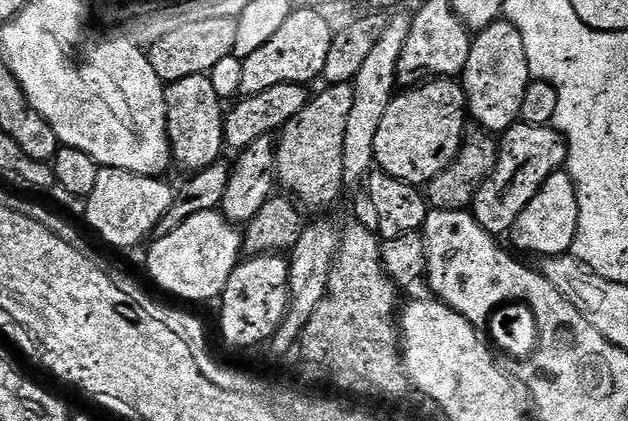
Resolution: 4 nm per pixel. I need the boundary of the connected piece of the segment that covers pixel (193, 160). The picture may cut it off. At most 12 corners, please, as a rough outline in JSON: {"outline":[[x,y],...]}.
{"outline":[[209,74],[165,87],[169,149],[188,172],[222,157],[223,100]]}

